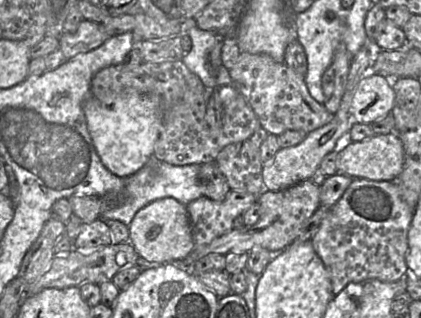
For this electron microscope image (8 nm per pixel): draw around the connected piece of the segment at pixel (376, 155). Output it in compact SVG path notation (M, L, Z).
M396 132L348 143L337 154L337 173L353 178L392 181L403 170L405 151Z

